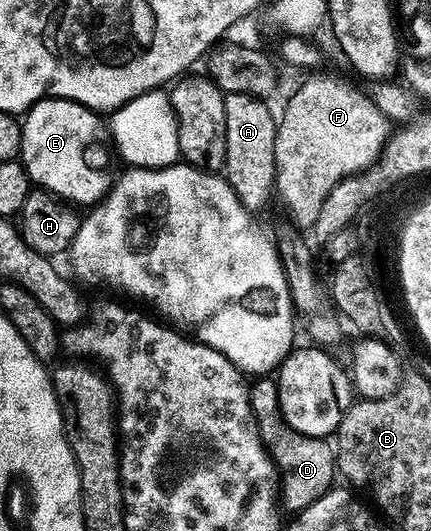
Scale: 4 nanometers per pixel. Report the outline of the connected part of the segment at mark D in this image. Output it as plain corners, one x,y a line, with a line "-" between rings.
264,375
253,380
248,398
252,404
252,413
256,416
256,425
260,428
260,437
263,438
272,460
276,462
283,508
299,511
310,507
310,503
322,499
322,495
333,488
335,481
332,480
337,480
336,450
333,442
323,437
302,435
294,427
290,427
290,423
286,423
286,419
280,414
280,395
276,392
271,376

